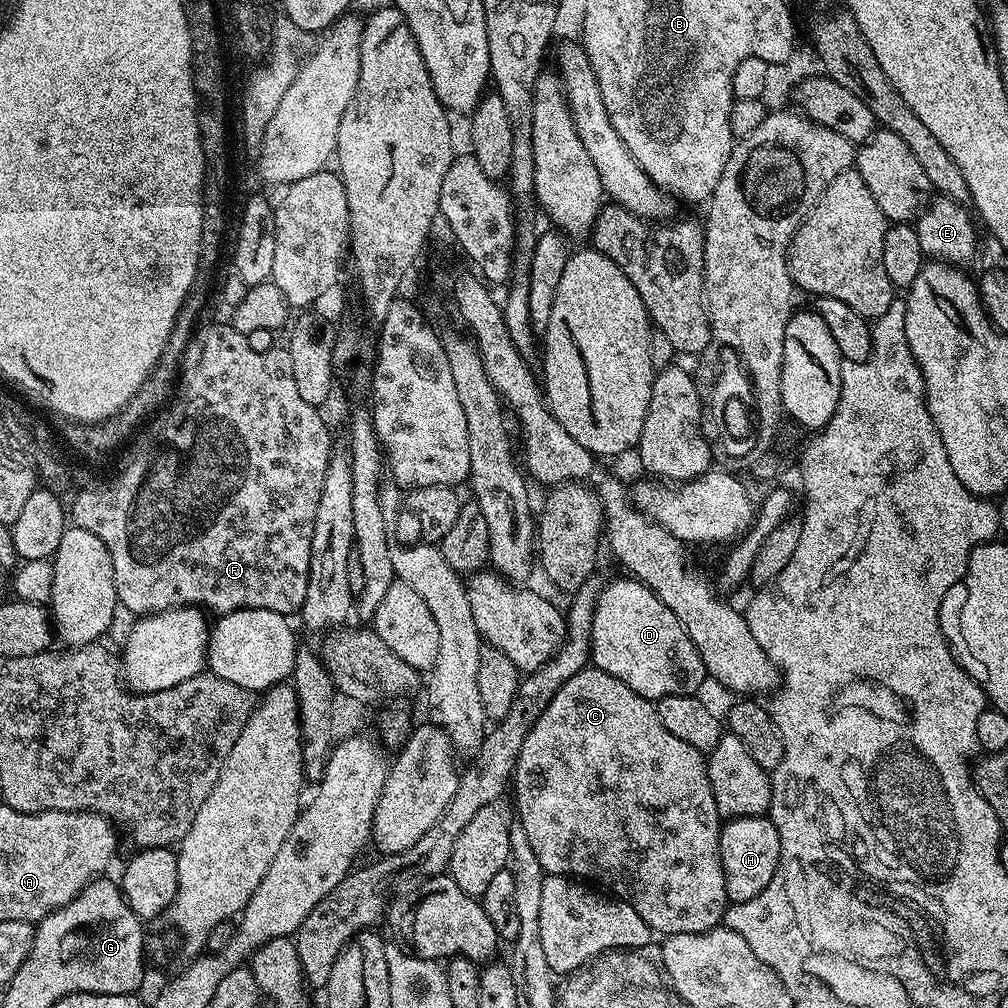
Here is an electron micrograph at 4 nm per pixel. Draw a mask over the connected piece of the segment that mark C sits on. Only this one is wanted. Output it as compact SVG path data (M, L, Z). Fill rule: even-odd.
M595 666L583 668L581 672L574 674L574 678L570 678L570 682L566 682L566 686L562 686L562 690L554 694L550 706L542 710L538 722L534 722L530 734L526 734L522 750L516 759L514 788L515 784L516 812L520 815L518 823L526 832L530 846L533 847L534 854L537 855L538 862L547 875L583 878L585 881L597 880L598 883L605 884L609 888L607 891L615 899L622 900L634 906L634 910L638 910L642 922L646 922L653 933L664 932L665 937L708 932L723 921L725 909L728 908L730 901L720 861L722 817L714 802L705 753L699 752L682 738L674 738L674 734L670 734L670 730L662 726L655 703L630 690L626 682L618 682L618 678L606 674Z

